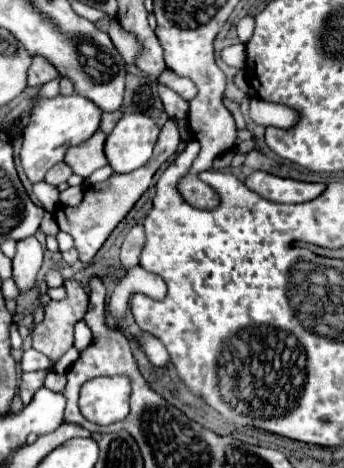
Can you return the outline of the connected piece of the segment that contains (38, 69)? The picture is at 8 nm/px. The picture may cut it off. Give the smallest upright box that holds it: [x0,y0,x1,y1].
[28,56,58,86]

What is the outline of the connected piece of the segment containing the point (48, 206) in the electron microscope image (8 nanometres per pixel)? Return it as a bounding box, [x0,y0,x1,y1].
[34,182,60,212]

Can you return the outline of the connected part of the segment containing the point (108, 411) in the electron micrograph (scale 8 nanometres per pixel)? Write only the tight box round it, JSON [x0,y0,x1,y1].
[80,376,130,426]

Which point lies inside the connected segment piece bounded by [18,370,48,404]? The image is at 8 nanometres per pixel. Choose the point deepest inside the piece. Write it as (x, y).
(30, 382)

